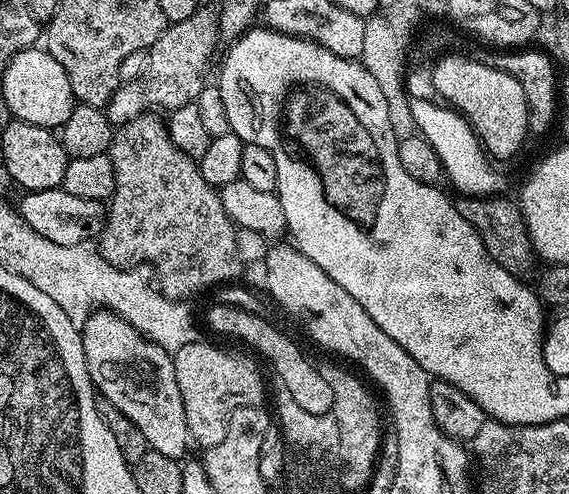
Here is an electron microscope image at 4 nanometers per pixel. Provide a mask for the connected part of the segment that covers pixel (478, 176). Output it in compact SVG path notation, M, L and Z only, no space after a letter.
M411 97L410 109L417 131L429 140L437 155L441 157L443 171L447 179L458 188L458 192L469 196L498 196L503 193L506 182L482 148L470 123L451 107L426 98Z

